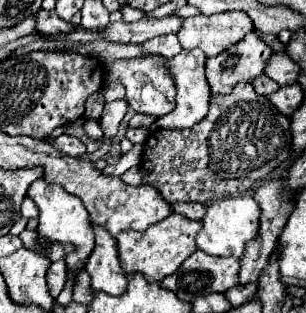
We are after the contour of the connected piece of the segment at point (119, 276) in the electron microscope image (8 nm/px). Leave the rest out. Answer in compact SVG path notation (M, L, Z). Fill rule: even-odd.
M103 226L95 228L95 250L85 264L91 276L91 288L103 290L107 294L119 296L127 288L127 274L119 266L119 256L115 250L115 238L103 230Z

